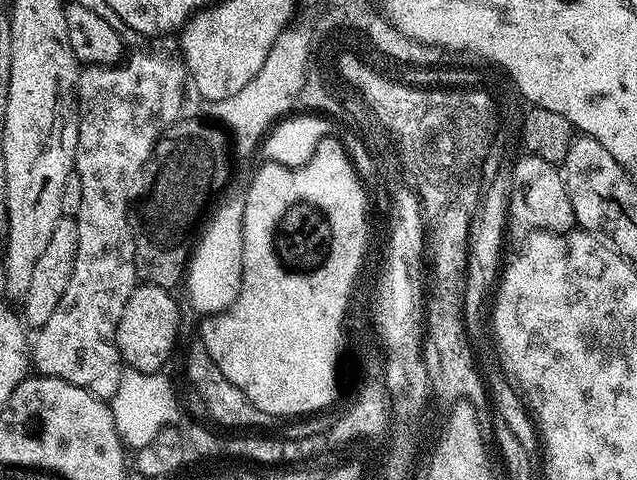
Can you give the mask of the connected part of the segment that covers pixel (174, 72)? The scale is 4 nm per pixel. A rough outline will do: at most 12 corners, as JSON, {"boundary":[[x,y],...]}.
{"boundary":[[81,68],[78,248],[39,375],[110,401],[139,286],[132,204],[188,72]]}

